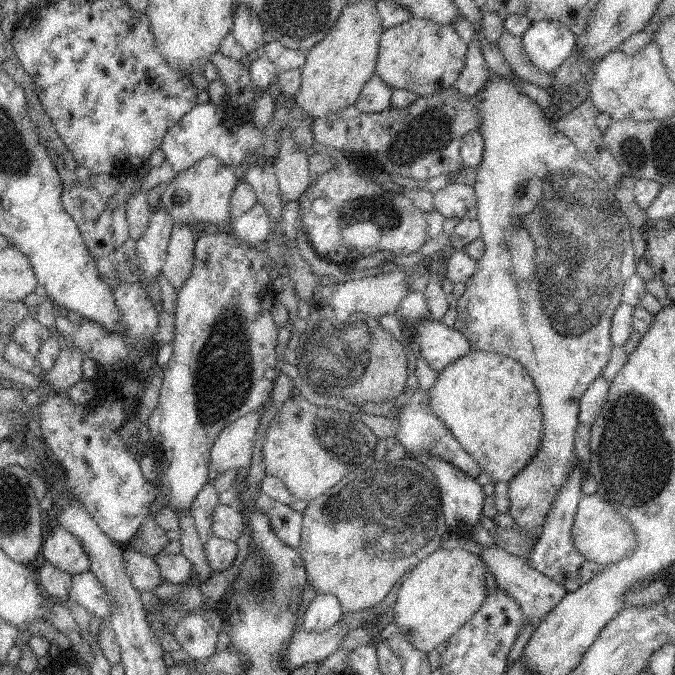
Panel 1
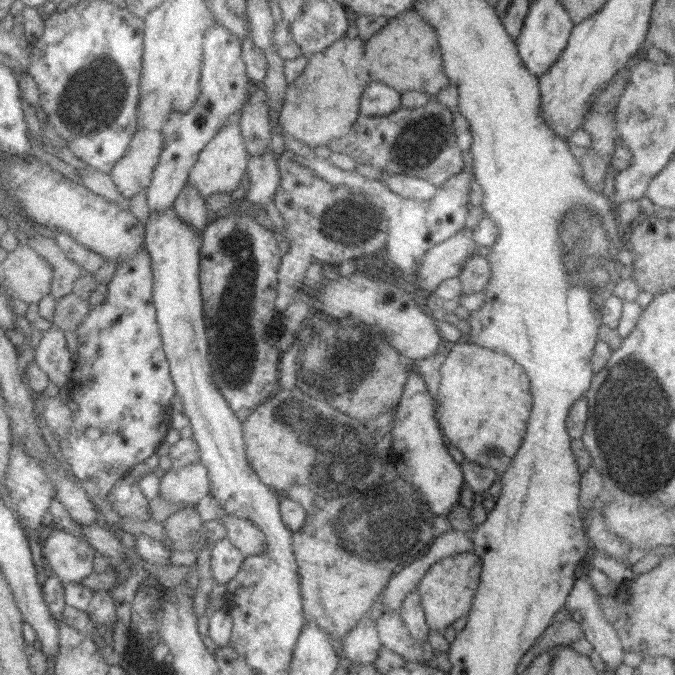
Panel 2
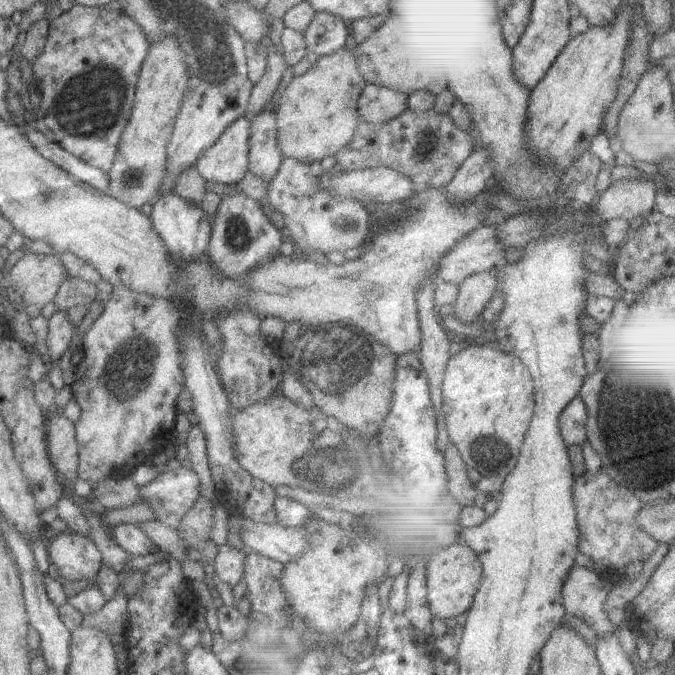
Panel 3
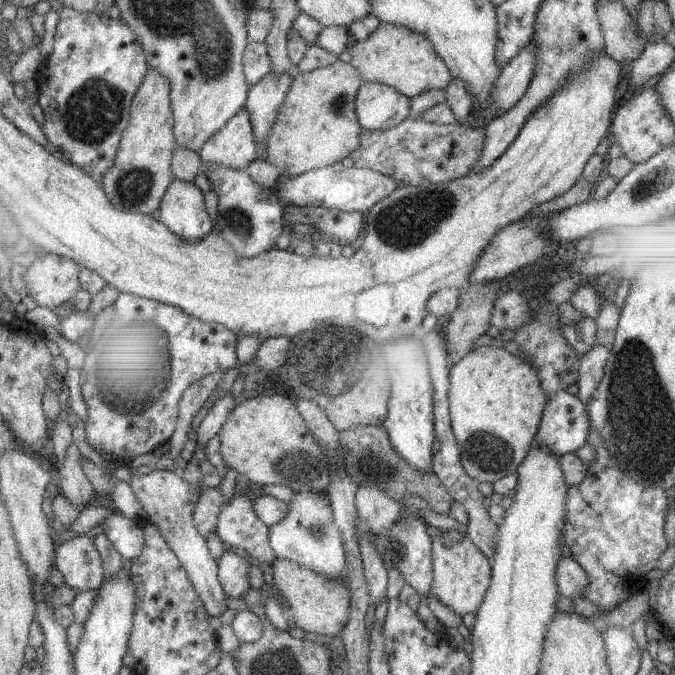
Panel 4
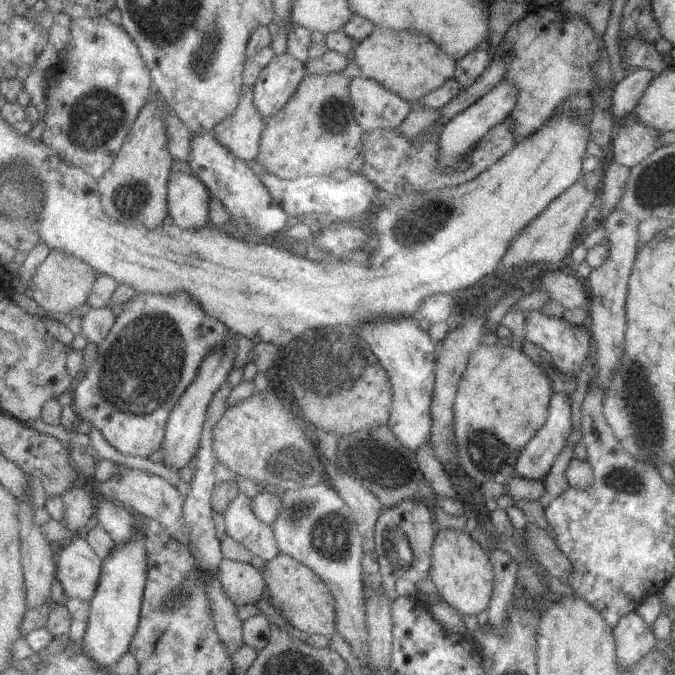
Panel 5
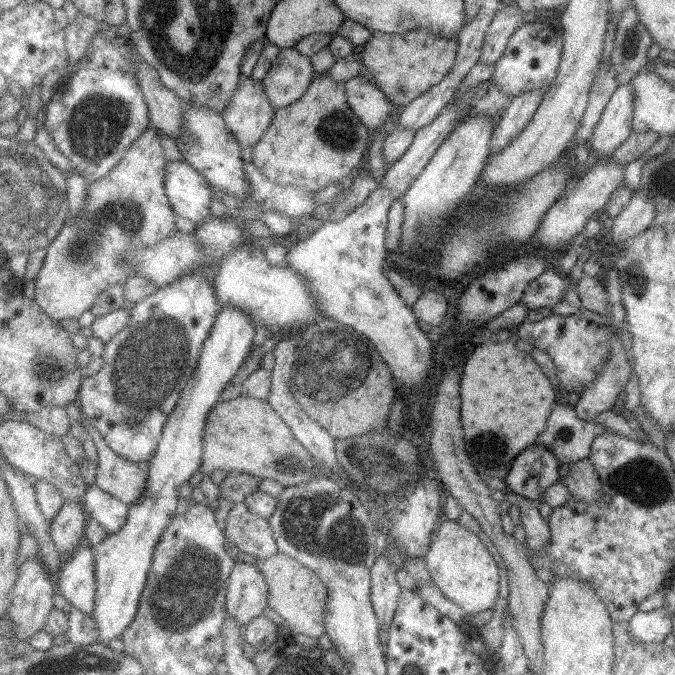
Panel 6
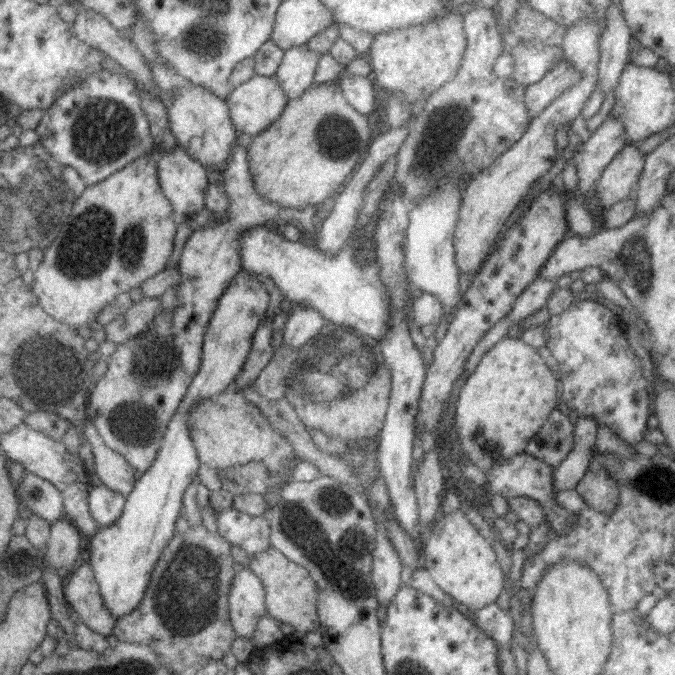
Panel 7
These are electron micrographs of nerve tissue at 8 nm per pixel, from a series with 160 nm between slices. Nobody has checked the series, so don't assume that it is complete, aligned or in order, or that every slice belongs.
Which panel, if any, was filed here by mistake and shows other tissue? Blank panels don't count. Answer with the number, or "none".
none

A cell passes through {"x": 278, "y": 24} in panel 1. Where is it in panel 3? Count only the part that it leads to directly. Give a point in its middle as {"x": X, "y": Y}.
{"x": 327, "y": 33}

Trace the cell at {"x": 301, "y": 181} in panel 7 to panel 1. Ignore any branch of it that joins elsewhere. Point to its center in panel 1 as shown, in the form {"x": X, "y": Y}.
{"x": 335, "y": 69}

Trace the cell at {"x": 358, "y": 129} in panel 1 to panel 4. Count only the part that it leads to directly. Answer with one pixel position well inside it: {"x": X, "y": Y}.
{"x": 415, "y": 152}

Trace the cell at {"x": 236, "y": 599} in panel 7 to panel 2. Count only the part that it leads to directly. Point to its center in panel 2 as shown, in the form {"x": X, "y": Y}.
{"x": 228, "y": 560}

